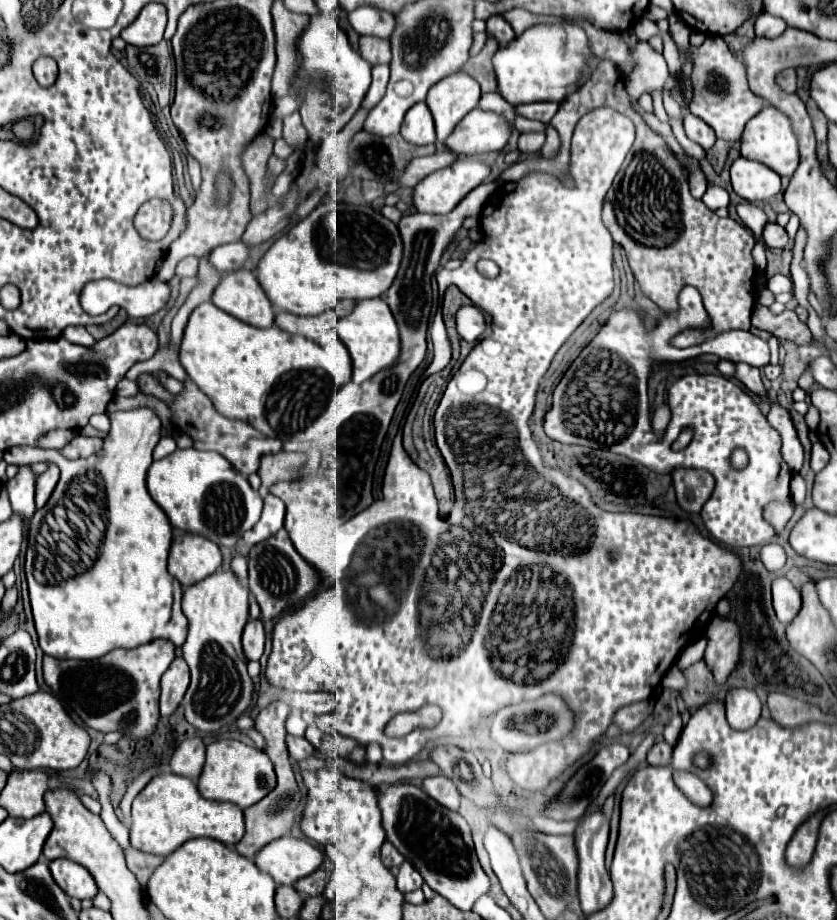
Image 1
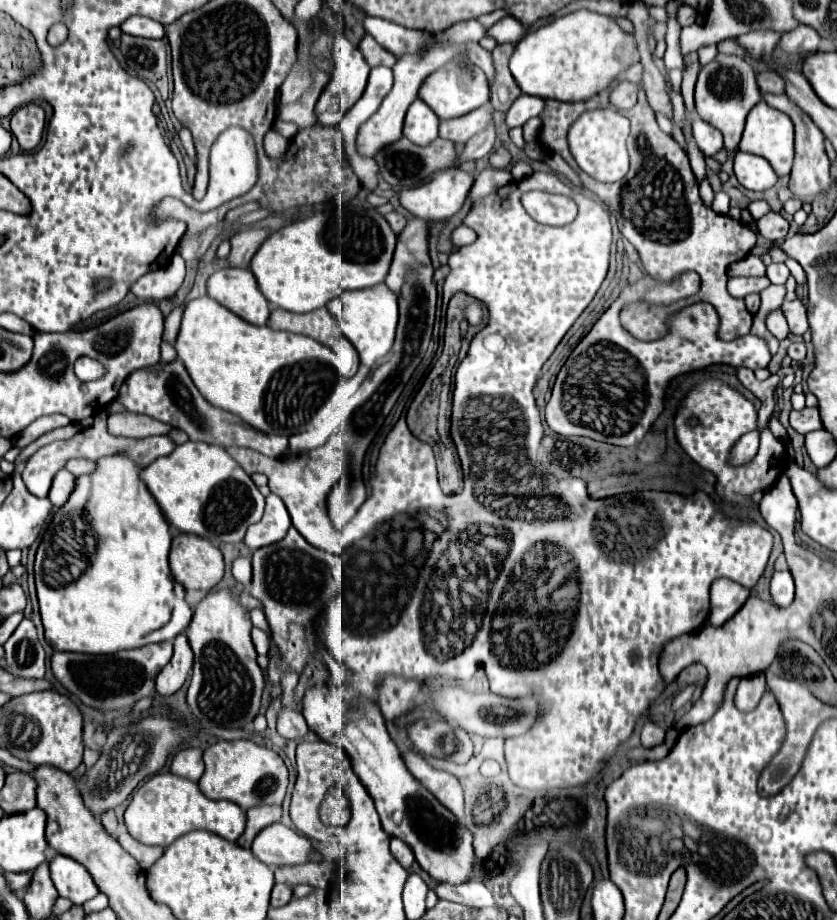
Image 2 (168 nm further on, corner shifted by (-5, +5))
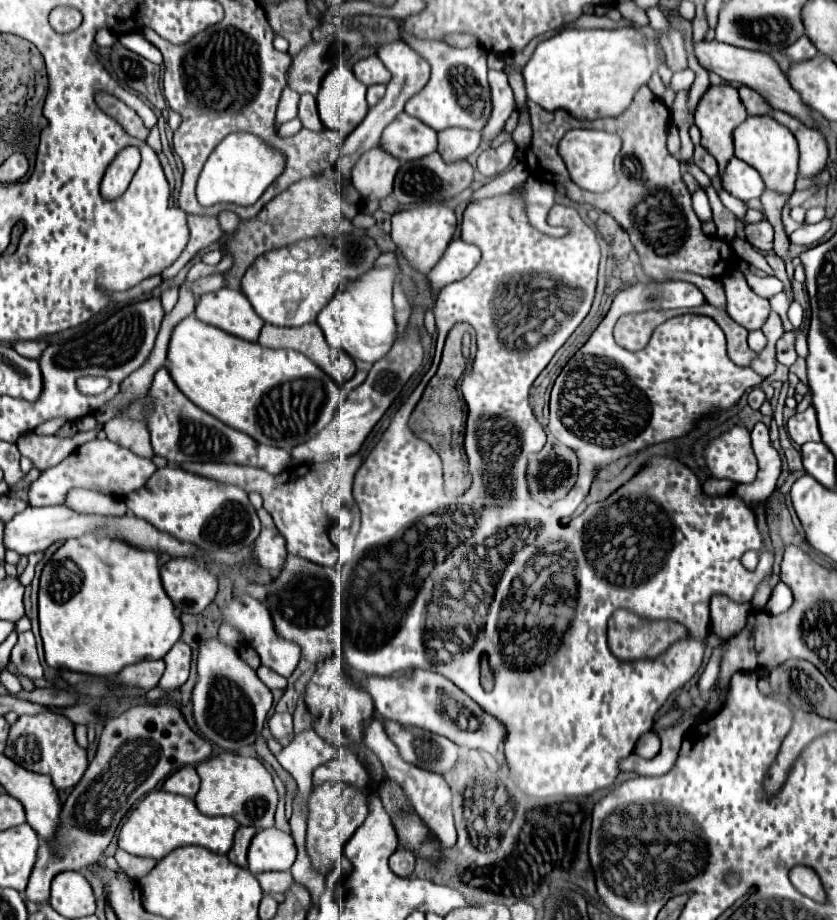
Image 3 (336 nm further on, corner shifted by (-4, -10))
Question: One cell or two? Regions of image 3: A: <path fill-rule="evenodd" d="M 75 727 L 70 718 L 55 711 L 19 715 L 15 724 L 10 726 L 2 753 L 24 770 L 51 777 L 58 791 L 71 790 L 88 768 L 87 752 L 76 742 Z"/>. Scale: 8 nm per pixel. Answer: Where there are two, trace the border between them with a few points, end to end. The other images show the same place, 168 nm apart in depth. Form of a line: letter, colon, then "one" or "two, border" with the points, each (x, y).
A: one

